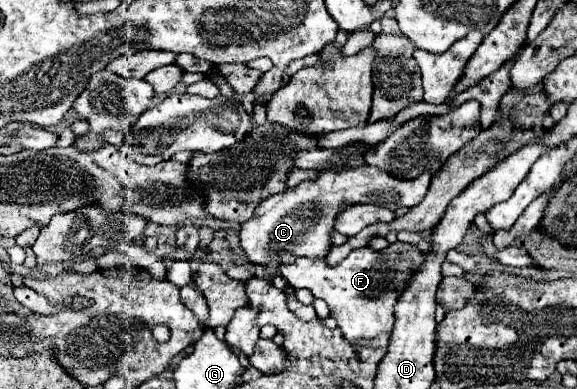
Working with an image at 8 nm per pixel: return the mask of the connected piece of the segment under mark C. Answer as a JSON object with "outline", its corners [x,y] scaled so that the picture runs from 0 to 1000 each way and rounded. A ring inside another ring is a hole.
{"outline":[[[629,422],[622,432],[591,432],[591,437],[556,437],[546,463],[529,463],[511,483],[497,483],[484,499],[463,504],[449,519],[435,566],[421,571],[414,586],[414,632],[432,679],[452,684],[490,684],[494,663],[522,663],[536,658],[542,668],[556,668],[570,653],[574,602],[581,591],[584,550],[608,524],[653,524],[674,540],[688,540],[688,530],[716,535],[723,530],[750,463],[754,442],[740,427],[733,447],[716,463],[685,458],[653,437],[650,427]]]}

